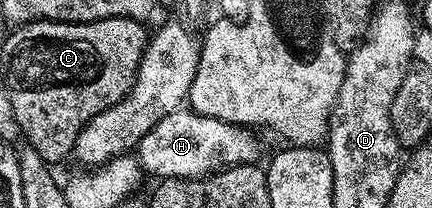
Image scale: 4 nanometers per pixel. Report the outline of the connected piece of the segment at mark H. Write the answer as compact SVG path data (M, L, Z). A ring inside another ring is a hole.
M184 107L170 112L140 139L135 158L148 175L157 179L205 177L232 165L254 164L259 158L259 141L246 126L231 125L211 116L201 116Z

